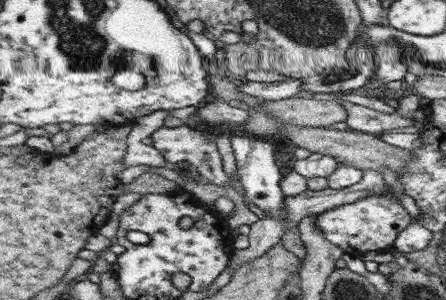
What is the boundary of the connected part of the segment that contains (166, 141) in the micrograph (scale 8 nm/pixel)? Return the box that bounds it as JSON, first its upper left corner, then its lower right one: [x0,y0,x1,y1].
[150,125,230,185]

